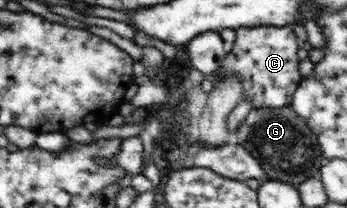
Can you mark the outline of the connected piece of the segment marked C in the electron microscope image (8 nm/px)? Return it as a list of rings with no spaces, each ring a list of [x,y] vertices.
[[[291,25],[238,28],[233,48],[227,53],[216,76],[236,74],[242,84],[242,98],[249,98],[253,109],[290,107],[302,78],[297,55],[301,46]]]

